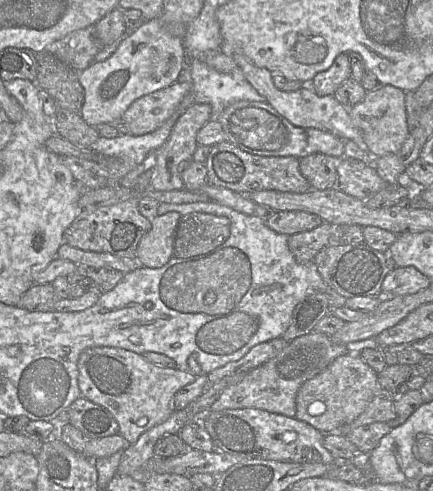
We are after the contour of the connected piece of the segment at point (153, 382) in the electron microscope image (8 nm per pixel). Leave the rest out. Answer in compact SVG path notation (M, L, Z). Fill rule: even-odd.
M92 347L83 351L77 362L78 387L81 396L107 409L119 425L119 434L87 439L85 456L89 459L109 457L135 443L140 435L166 421L175 411L173 399L179 389L194 382L196 376L188 371L161 367L147 360L143 355L118 347Z

